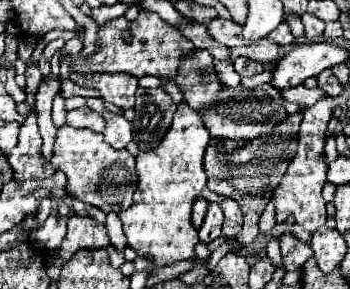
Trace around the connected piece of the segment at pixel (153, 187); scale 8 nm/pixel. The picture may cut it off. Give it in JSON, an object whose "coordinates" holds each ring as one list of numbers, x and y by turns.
{"coordinates":[[180,103,170,129,158,147,136,155,138,187,134,191,134,201,128,209,120,211,118,217,128,245,136,249,138,255,152,257,156,267,194,259,194,247,200,239,198,231,192,227,190,213,194,199,198,199,200,191,206,187,206,171,202,163,210,139,212,137,204,127,202,117,194,109,186,107,186,103]]}

